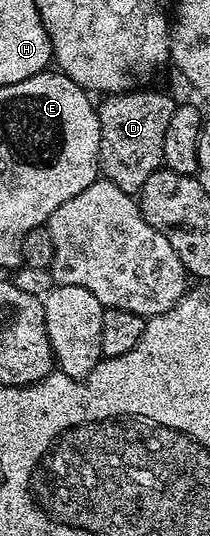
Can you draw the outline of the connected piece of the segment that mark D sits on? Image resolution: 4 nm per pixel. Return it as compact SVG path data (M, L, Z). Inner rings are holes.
M132 89L122 93L111 93L102 104L98 104L99 124L101 125L101 153L99 166L102 174L113 185L120 187L126 195L134 196L149 181L153 172L160 170L165 145L165 129L169 129L169 117L173 117L177 106L163 91L139 91Z

